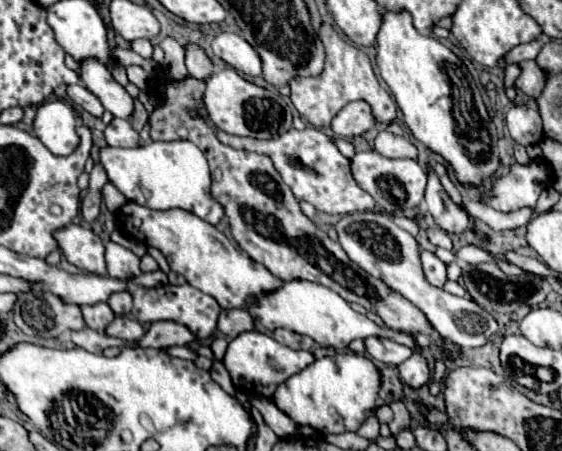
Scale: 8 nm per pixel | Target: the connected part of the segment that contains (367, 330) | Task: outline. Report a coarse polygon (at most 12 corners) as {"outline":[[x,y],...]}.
{"outline":[[283,282],[249,308],[267,330],[287,328],[345,350],[383,336],[421,350],[409,332],[375,324],[337,292]]}

